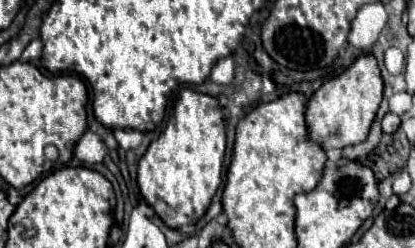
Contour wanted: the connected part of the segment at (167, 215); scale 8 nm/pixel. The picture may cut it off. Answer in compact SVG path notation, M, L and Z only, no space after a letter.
M184 88L174 104L166 130L154 140L138 162L138 188L170 228L182 228L200 220L223 183L226 150L224 118L218 100L208 94Z

